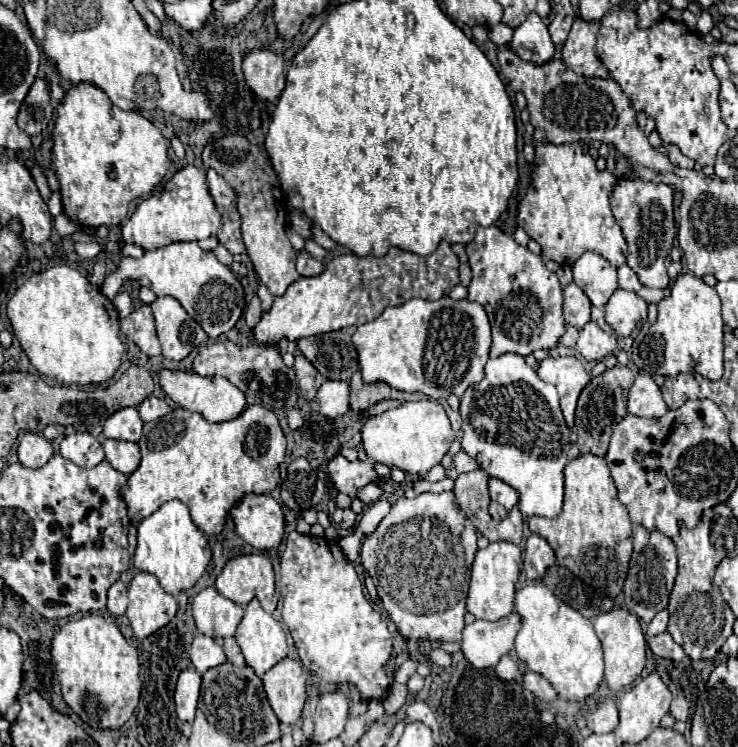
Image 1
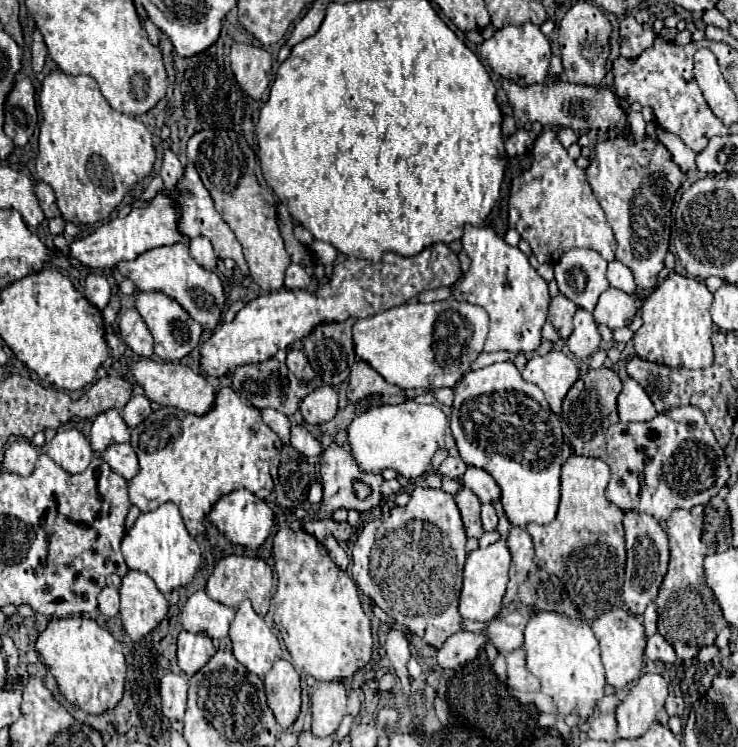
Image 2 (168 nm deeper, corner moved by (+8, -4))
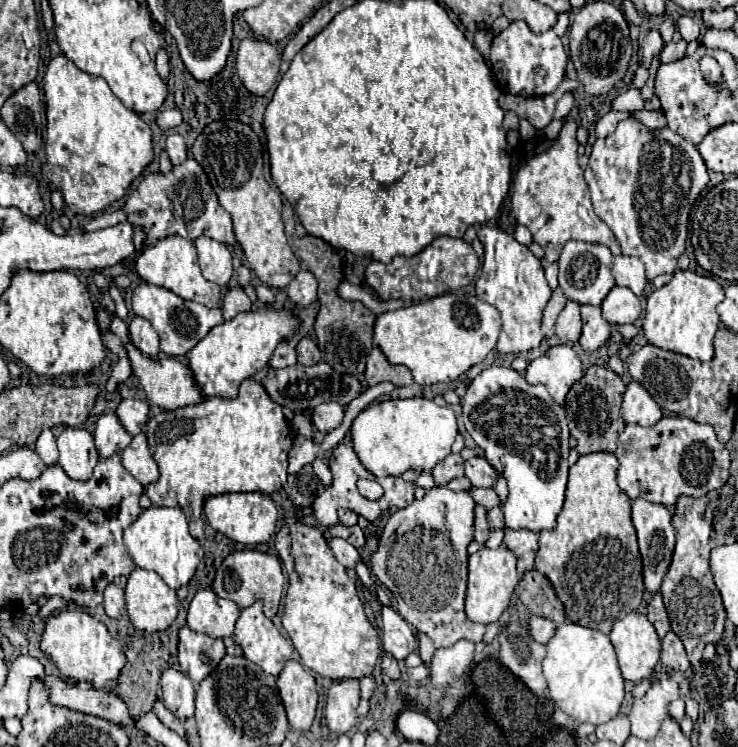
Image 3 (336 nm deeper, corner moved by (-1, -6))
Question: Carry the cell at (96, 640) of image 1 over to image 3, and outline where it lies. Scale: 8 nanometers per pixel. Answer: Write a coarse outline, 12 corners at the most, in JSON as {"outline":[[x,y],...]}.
{"outline":[[86,611],[46,621],[40,649],[74,681],[106,689],[122,645]]}

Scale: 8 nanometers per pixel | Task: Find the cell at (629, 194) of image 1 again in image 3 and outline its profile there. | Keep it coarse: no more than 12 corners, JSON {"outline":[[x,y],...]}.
{"outline":[[624,119],[584,179],[648,281],[674,273],[708,185],[696,147]]}

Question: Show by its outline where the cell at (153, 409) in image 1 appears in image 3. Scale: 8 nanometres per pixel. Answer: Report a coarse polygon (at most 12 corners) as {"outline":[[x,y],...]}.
{"outline":[[122,399],[116,409],[124,429],[138,435],[146,427],[148,405]]}

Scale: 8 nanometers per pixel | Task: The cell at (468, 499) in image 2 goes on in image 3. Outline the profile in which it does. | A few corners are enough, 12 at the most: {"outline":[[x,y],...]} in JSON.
{"outline":[[476,505],[474,541],[486,543],[490,533],[486,509]]}

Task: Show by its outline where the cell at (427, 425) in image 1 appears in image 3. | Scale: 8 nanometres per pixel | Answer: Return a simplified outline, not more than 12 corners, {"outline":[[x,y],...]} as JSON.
{"outline":[[390,399],[354,419],[376,477],[434,469],[458,435],[454,411]]}

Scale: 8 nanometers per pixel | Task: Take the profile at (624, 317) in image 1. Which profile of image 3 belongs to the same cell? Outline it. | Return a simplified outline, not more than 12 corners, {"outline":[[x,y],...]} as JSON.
{"outline":[[614,287],[602,301],[610,325],[634,323],[640,299],[628,287]]}

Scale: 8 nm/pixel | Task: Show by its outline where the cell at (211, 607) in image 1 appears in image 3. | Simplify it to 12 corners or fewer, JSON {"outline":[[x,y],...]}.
{"outline":[[212,589],[198,591],[188,627],[208,637],[232,637],[236,603]]}

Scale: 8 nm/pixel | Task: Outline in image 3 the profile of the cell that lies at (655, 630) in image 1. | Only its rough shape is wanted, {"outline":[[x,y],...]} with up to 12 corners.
{"outline":[[660,593],[648,605],[648,619],[660,639],[670,631]]}

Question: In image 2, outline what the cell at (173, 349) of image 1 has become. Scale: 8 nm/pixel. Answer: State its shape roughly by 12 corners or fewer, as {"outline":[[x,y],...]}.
{"outline":[[159,291],[135,297],[135,309],[163,361],[199,345],[201,325]]}

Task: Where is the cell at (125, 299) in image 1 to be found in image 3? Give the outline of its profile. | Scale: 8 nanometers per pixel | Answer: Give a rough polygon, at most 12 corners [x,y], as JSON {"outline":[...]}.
{"outline":[[112,317],[146,397],[162,409],[202,403],[192,371],[172,357],[146,357]]}

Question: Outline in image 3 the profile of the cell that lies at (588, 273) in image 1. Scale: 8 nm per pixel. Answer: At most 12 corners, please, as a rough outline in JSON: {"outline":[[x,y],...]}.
{"outline":[[568,241],[558,281],[580,305],[600,307],[616,285],[606,245]]}

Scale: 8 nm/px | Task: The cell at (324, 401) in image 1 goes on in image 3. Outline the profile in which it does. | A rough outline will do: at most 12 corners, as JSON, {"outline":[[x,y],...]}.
{"outline":[[336,401],[314,407],[312,423],[328,433],[344,419],[344,409]]}

